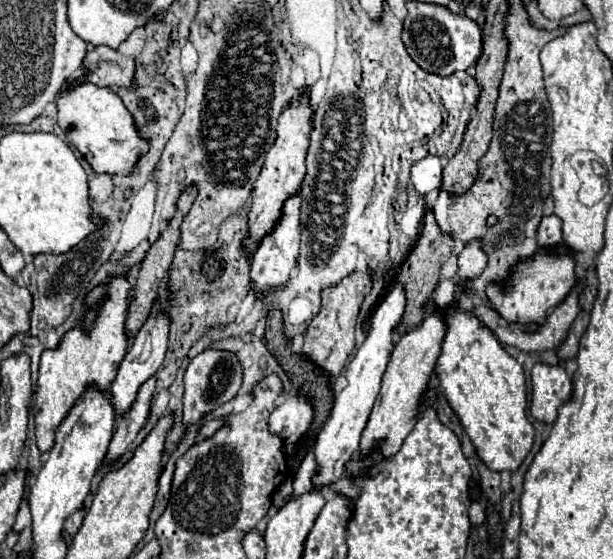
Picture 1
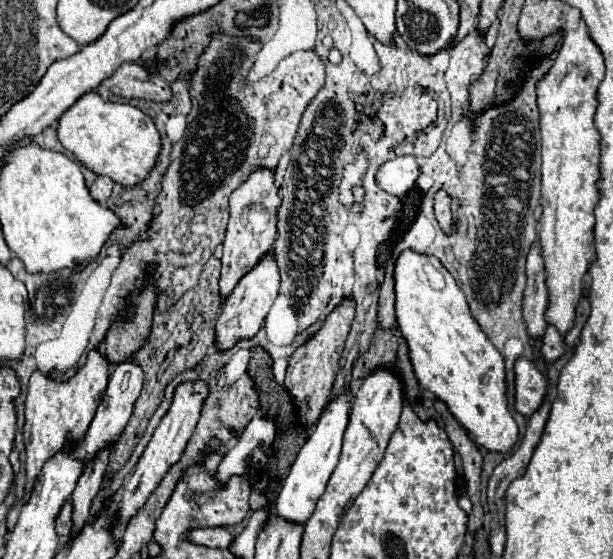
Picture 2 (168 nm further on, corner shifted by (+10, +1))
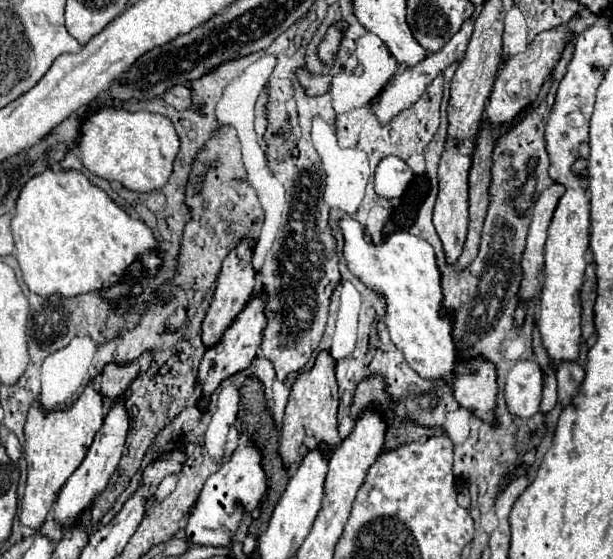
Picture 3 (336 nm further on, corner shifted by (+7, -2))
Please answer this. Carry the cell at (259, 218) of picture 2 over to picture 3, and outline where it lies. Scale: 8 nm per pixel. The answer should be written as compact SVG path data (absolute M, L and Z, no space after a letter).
M243 240L225 260L223 260L223 268L219 272L219 278L217 278L217 288L215 288L215 294L213 294L213 300L209 304L209 310L203 318L203 326L201 326L201 340L203 340L203 346L205 348L211 348L215 346L225 330L235 322L237 314L245 308L245 304L251 300L251 292L253 292L253 286L255 286L255 272L253 272L253 252L251 252L251 242Z

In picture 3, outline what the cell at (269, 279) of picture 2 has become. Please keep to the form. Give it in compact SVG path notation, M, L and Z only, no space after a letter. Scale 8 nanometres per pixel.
M263 292L259 296L255 296L255 298L251 298L251 302L243 308L243 314L239 314L239 318L231 324L231 330L227 330L227 334L223 336L223 342L219 342L219 346L215 346L215 350L205 352L205 356L201 360L201 366L199 366L199 372L197 372L197 384L201 384L201 398L197 400L199 410L207 410L209 396L219 388L219 384L225 378L235 376L237 372L245 370L253 362L253 358L257 354L257 348L261 344L263 328L265 328L263 302L265 302Z

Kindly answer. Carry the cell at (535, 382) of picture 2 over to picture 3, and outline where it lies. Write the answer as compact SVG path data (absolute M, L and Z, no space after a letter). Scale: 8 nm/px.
M519 360L505 382L507 410L517 418L531 418L539 412L543 372L535 360Z

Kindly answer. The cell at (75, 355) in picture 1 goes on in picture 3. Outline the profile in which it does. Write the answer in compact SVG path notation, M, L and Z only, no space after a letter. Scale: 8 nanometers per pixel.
M93 382L87 384L85 392L69 410L57 410L43 414L39 404L33 404L25 424L25 458L27 458L27 486L21 504L21 524L39 530L45 522L61 486L67 478L81 466L95 434L103 426L103 396L93 388Z

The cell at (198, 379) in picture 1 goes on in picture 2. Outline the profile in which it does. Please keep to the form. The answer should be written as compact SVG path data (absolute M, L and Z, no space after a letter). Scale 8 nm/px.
M202 379L180 383L174 389L174 399L172 399L172 405L170 405L168 413L164 415L164 419L156 427L150 443L146 445L146 449L144 449L144 453L142 453L142 457L138 461L138 467L136 467L134 475L128 479L128 483L124 487L124 493L120 497L120 505L118 505L118 511L116 511L118 523L130 519L132 515L136 515L136 511L140 511L140 507L144 507L148 495L156 489L156 483L160 483L160 479L166 475L168 467L180 459L180 455L184 453L184 447L186 447L190 435L196 429L196 423L200 419L202 405L204 405L208 393L210 393L210 387Z

